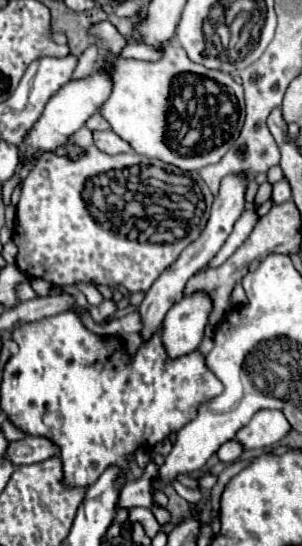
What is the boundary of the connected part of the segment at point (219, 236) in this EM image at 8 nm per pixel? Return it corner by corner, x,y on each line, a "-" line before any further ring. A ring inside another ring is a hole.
227,176
227,178
221,182
219,196
217,196
215,202
213,202
211,216
209,216
207,226
205,226
205,230
201,232
201,236
199,236
195,242
191,242
191,244
179,254
179,258
175,260
175,264
171,264
171,266
155,280
155,284
147,290
147,296
145,296
145,300
141,302
141,308
139,308
139,310
141,310
143,324
145,324
143,330
141,330
143,340
149,340
149,336
161,326
161,322
163,322
165,314
169,312
169,308
171,308
177,300
183,298
187,280
189,280
197,270
201,270
201,268
207,266
207,262
219,252
219,248
223,246
223,242
225,242
227,236
231,234
233,224
237,222
237,218
241,216
243,206
245,206
245,198
243,198
243,196
245,196
245,184
247,184
247,180
241,178
241,176

